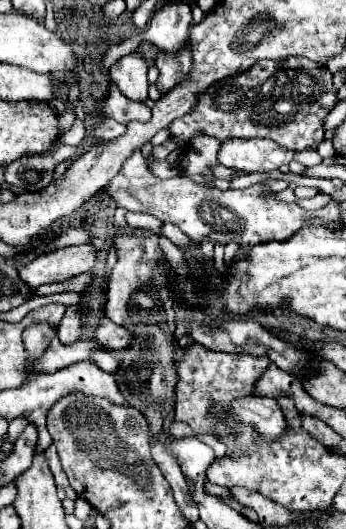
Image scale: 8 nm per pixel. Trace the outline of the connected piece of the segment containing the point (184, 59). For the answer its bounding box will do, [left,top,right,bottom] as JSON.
[156,49,192,95]

